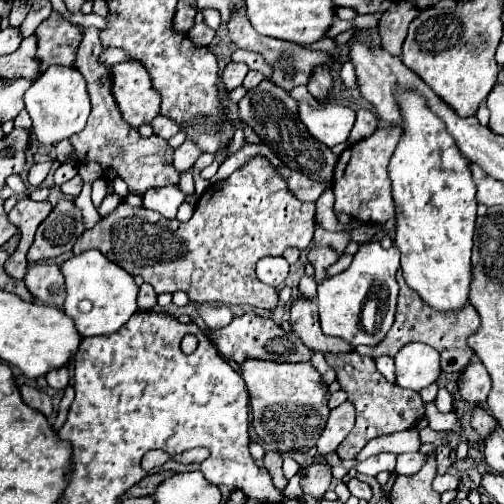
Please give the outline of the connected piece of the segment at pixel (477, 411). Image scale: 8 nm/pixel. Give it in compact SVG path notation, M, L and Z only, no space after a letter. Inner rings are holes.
M472 408L472 418L470 418L470 426L476 434L480 434L482 438L486 438L488 430L494 430L494 418L490 414L486 414L486 410L482 408Z

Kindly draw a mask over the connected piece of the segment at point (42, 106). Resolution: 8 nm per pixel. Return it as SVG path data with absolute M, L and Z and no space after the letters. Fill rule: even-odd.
M50 66L24 94L26 112L32 120L32 132L40 144L56 144L86 126L90 114L90 98L82 74L68 66Z

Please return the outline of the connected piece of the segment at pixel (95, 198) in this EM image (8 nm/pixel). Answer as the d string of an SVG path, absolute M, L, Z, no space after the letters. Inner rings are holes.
M100 176L92 184L92 202L94 202L94 206L100 206L100 202L104 200L104 196L106 196L106 178Z

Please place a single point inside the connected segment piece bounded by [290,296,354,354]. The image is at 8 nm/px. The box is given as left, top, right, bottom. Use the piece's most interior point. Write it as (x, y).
(304, 321)

